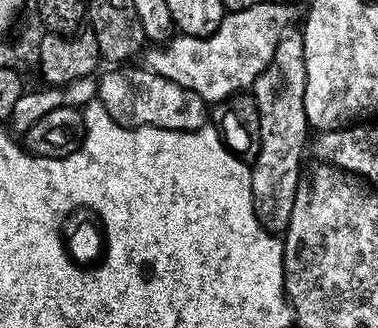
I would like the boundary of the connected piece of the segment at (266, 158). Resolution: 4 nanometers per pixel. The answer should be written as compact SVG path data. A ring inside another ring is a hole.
M288 30L279 39L277 50L267 68L259 75L253 85L255 105L261 118L261 138L259 139L259 153L250 165L251 189L253 190L253 210L267 232L276 234L286 233L289 218L293 214L295 198L301 191L299 185L299 171L303 168L303 147L308 147L309 125L305 118L305 50L303 37L298 31Z

